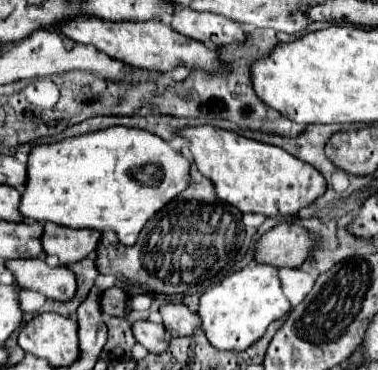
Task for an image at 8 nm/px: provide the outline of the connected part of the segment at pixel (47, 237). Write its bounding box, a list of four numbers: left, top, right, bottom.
[42,223,102,265]

